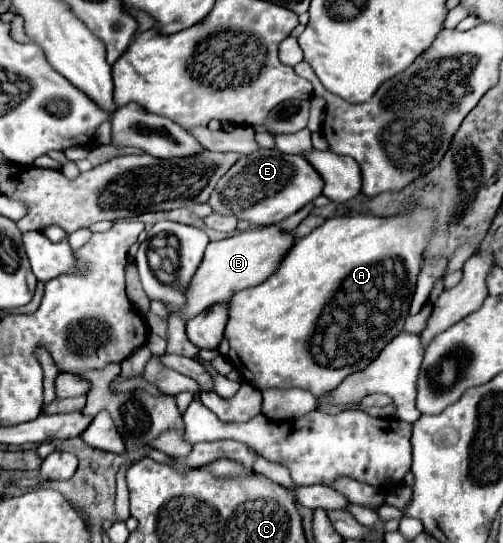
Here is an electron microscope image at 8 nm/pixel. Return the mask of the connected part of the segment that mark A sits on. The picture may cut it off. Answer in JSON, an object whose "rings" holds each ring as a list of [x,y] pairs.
{"rings":[[[416,208],[416,212],[406,212],[400,216],[392,218],[380,218],[374,214],[356,214],[356,216],[334,216],[328,218],[322,226],[312,230],[308,236],[300,238],[292,250],[286,254],[282,260],[280,268],[262,284],[254,288],[246,288],[242,292],[236,292],[234,298],[230,300],[230,318],[226,324],[226,336],[230,342],[230,352],[228,358],[232,366],[240,372],[240,376],[250,382],[258,390],[266,388],[302,388],[312,392],[314,396],[320,396],[326,390],[334,390],[346,376],[364,370],[376,356],[390,344],[390,340],[402,332],[404,320],[414,296],[416,288],[416,278],[420,274],[422,266],[422,254],[424,248],[428,246],[428,240],[432,238],[432,224],[436,224],[436,212],[428,212],[428,208]]]}

